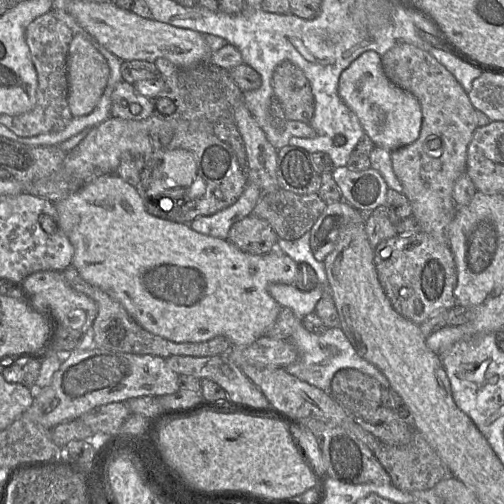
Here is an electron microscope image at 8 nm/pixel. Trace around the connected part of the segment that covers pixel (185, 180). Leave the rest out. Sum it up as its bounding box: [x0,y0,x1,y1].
[153,147,196,187]

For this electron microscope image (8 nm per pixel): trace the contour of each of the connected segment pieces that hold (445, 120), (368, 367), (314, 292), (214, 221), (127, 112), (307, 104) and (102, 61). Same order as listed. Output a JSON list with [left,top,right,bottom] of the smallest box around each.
[[381,43,477,242],[286,324,390,391],[268,283,327,319],[190,182,262,239],[111,80,152,120],[271,60,314,123],[67,35,109,117]]

